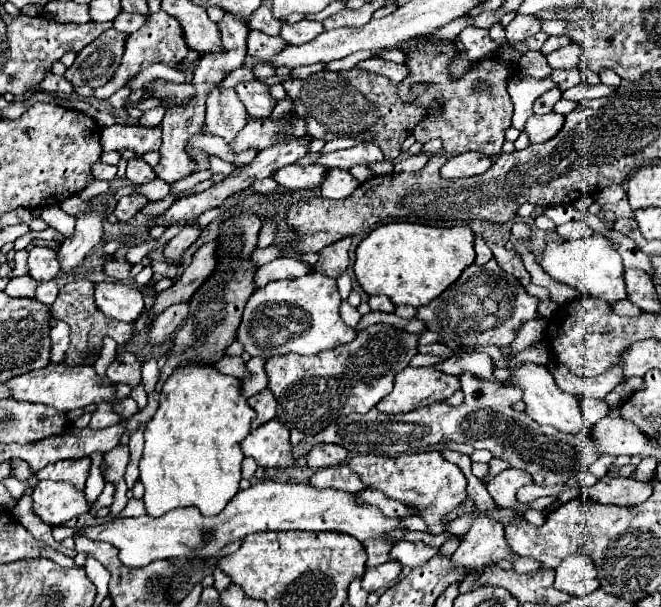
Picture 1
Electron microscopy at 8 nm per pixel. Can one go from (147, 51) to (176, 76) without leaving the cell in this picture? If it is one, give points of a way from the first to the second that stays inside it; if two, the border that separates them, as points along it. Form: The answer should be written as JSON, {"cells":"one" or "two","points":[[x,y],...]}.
{"cells":"two","points":[[128,83],[131,78],[136,76],[142,70],[152,66],[153,64],[162,63],[166,64],[166,66],[169,66],[170,68],[175,69]]}

